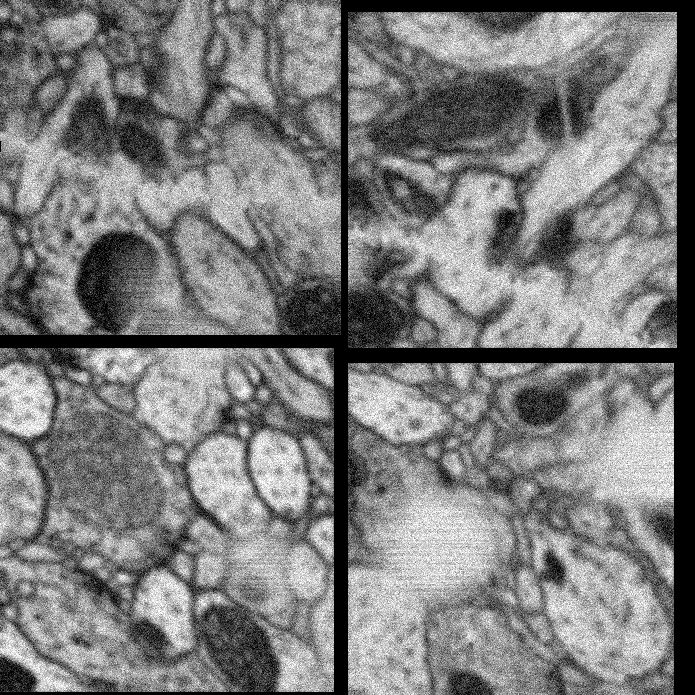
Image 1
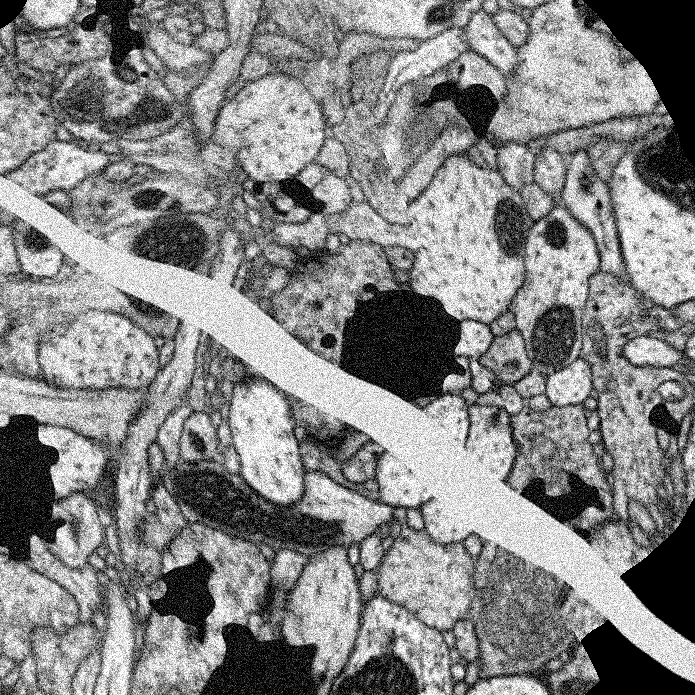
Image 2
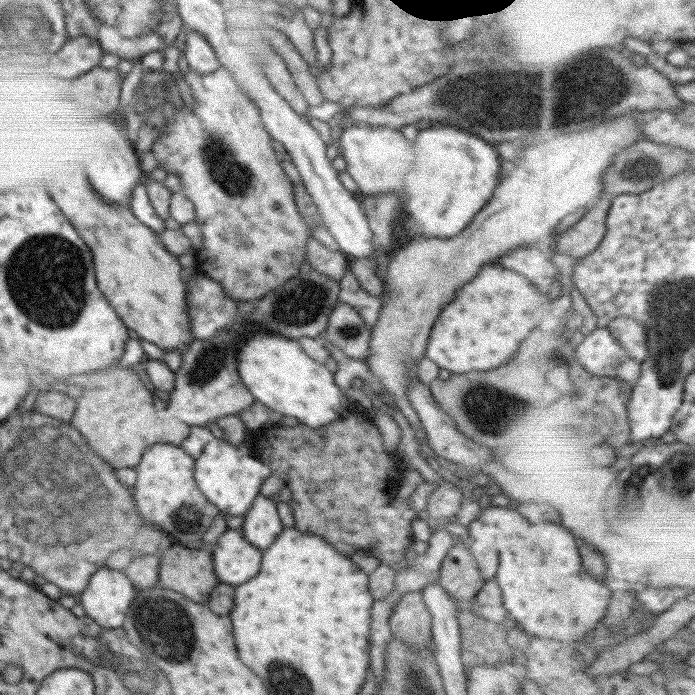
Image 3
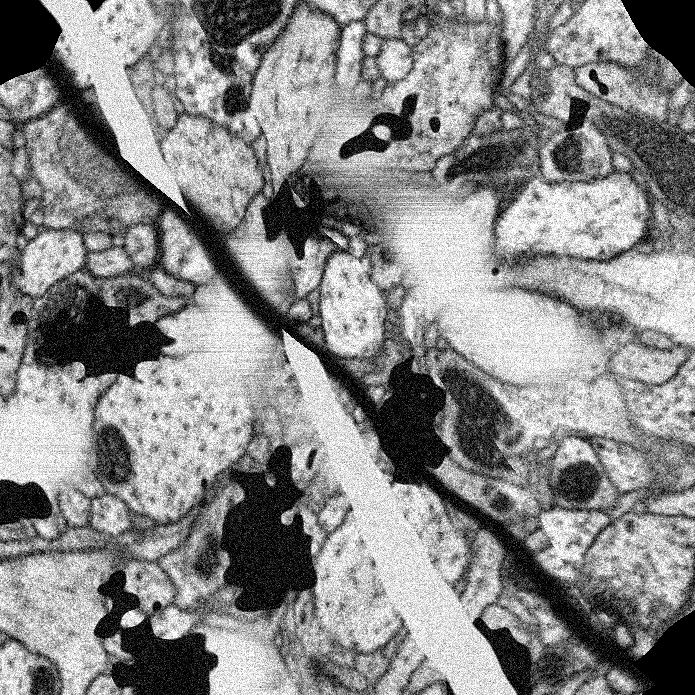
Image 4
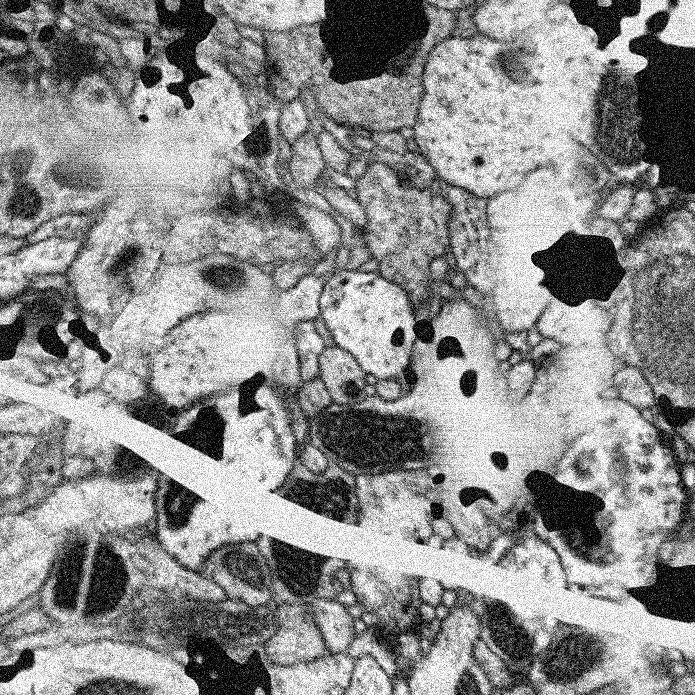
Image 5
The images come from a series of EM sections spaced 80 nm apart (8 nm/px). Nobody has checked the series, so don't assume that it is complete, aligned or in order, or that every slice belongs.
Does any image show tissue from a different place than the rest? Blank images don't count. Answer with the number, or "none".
none

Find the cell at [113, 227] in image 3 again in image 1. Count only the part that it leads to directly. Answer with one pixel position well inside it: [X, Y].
[225, 283]

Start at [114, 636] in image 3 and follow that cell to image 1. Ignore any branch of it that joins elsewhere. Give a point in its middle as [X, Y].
[71, 619]

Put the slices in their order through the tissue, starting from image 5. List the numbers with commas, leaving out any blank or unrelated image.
5, 1, 4, 2, 3

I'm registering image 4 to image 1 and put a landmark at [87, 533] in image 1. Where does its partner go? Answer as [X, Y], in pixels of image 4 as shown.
[55, 159]

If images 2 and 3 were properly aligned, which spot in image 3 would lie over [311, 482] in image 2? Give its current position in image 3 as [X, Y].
[249, 392]

